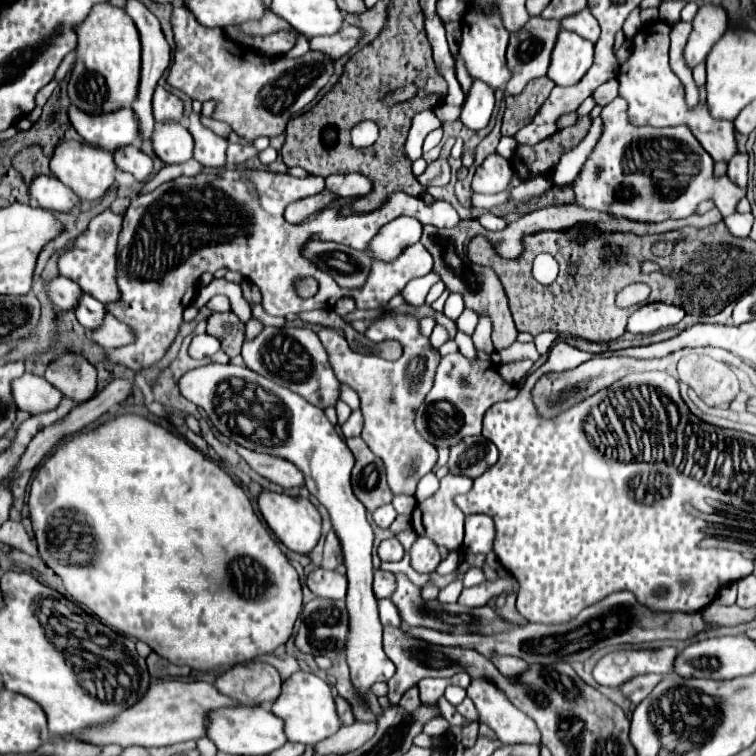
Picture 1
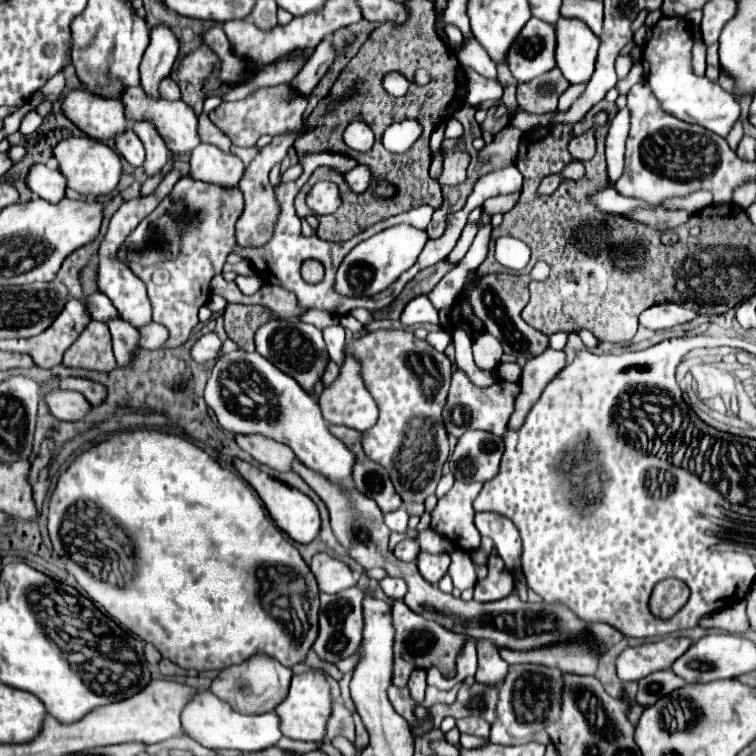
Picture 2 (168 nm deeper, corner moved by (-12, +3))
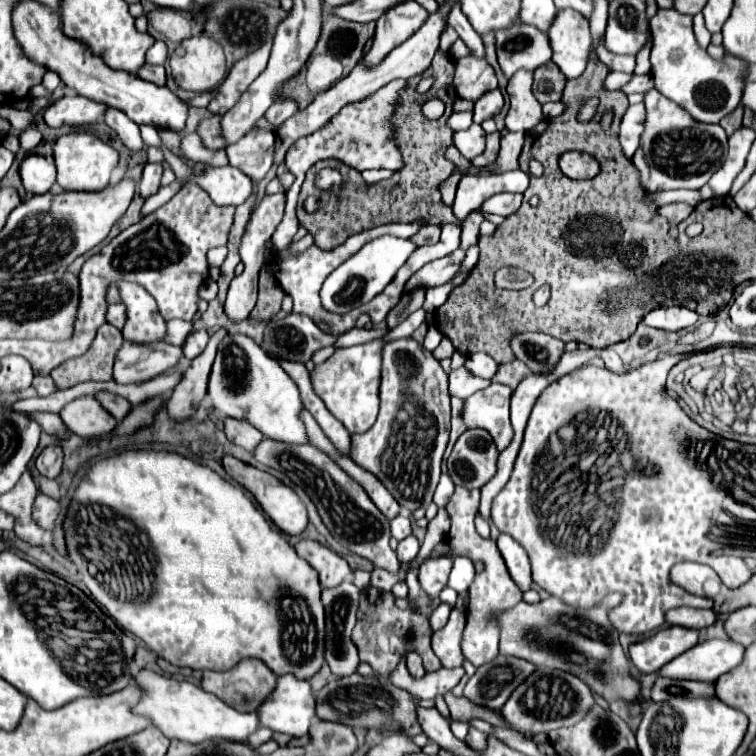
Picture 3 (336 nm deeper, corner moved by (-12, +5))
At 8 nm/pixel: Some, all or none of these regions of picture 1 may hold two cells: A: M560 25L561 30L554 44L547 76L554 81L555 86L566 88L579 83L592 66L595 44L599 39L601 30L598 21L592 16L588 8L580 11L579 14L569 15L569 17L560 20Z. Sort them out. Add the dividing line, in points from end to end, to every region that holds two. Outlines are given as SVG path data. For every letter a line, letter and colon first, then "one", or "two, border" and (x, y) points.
A: two, border (561, 29), (572, 30), (594, 44)

